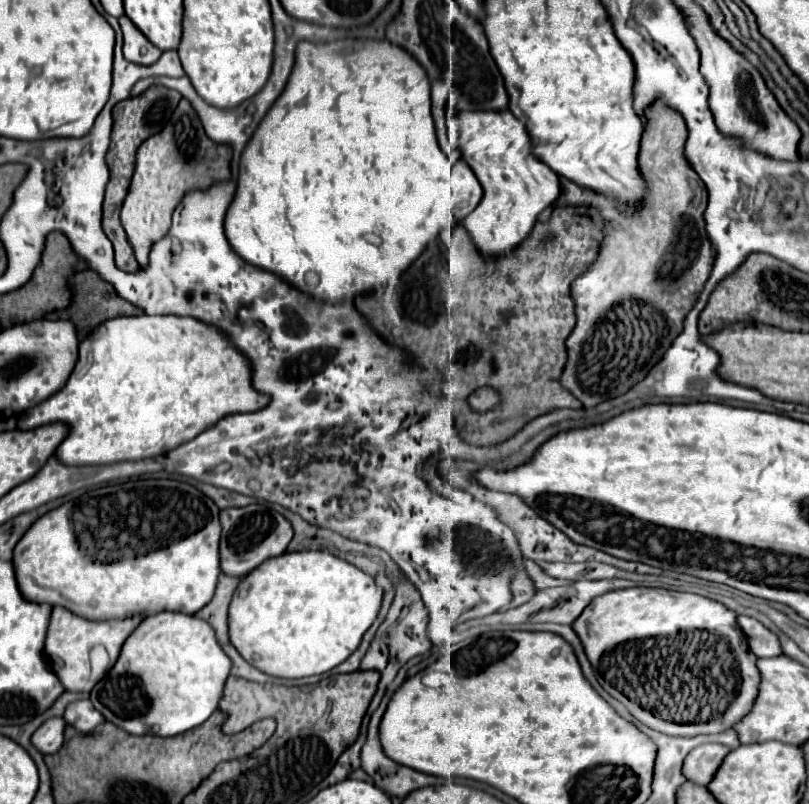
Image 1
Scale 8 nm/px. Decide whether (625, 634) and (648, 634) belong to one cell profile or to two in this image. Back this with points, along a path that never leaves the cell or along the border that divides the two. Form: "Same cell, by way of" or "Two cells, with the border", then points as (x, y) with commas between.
Same cell, by way of (637, 628)

